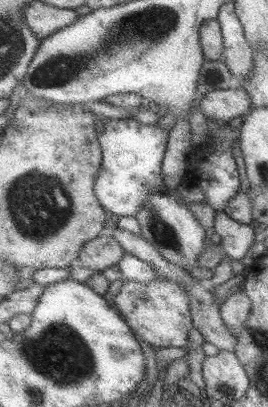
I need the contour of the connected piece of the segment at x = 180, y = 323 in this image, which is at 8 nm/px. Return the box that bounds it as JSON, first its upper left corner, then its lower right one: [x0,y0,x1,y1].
[112,275,194,350]

